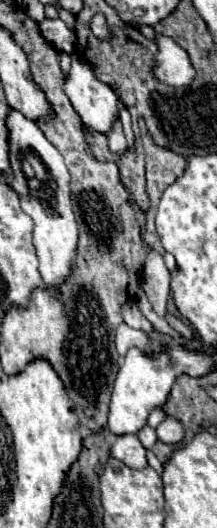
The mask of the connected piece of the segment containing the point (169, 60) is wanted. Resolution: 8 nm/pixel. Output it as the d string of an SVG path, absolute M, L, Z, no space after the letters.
M156 36L158 40L158 66L154 66L154 74L156 78L160 78L160 82L168 82L170 86L188 86L192 84L196 72L192 68L190 56L170 38L166 36Z

